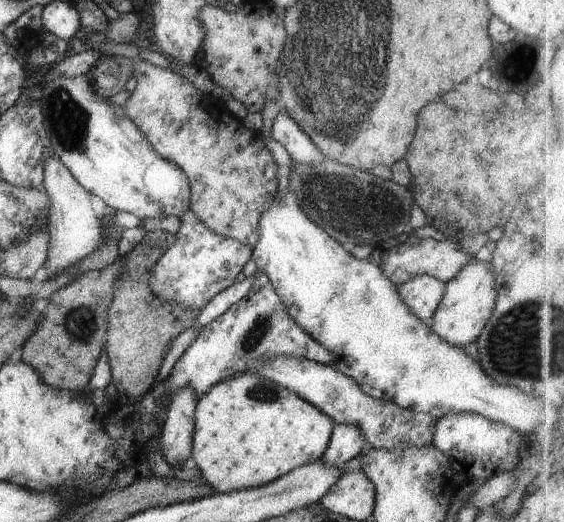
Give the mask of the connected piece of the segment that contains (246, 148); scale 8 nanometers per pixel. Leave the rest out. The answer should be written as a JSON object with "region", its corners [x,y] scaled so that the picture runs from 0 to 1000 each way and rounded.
{"region":[[[252,115],[234,117],[243,165],[215,203],[220,216],[293,307],[301,307],[330,331],[339,362],[337,404],[372,443],[450,477],[459,460],[463,412],[473,402],[473,387],[491,370],[489,330],[496,320],[468,278],[465,253],[436,245],[431,230],[415,222],[397,195],[376,180],[358,178],[333,149],[305,130]]]}

